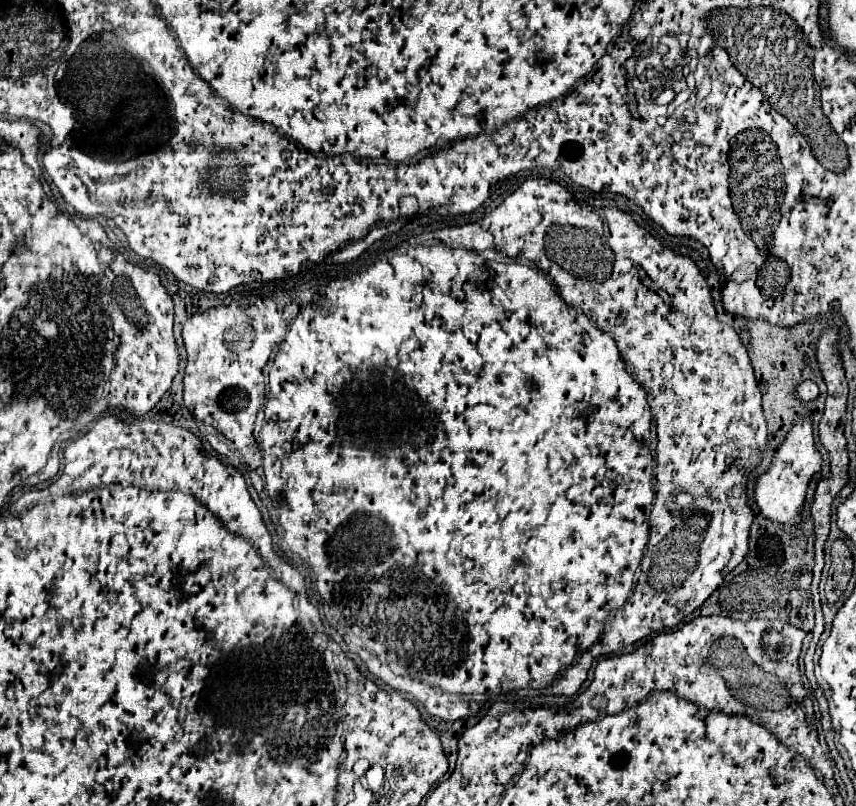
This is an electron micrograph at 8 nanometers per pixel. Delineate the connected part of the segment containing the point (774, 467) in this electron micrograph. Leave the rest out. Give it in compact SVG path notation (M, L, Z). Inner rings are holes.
M797 419L797 423L793 423L783 443L777 447L769 469L761 473L755 481L755 503L759 507L761 517L781 525L799 525L803 519L801 515L803 515L803 503L807 497L809 481L813 479L813 475L821 471L821 465L823 465L823 459L815 447L811 419Z

